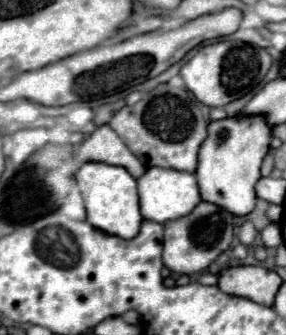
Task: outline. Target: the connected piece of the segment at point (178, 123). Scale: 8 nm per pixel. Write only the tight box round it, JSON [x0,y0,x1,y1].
[110,84,208,172]

